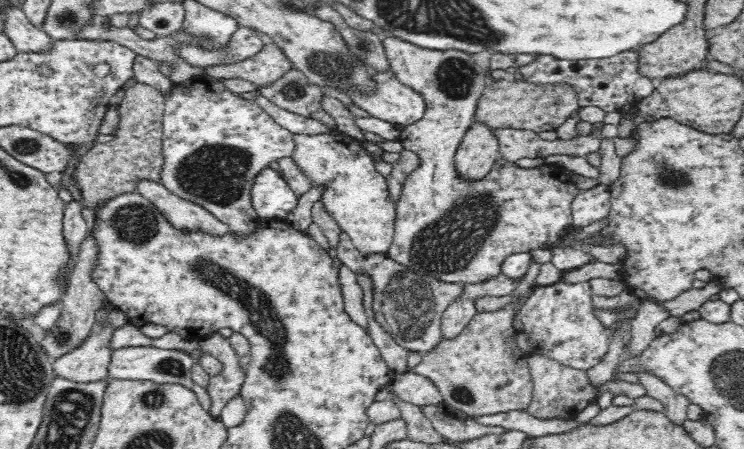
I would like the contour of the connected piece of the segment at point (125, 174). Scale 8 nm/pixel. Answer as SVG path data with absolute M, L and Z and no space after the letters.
M138 83L128 87L124 100L118 106L120 130L113 138L100 139L92 150L80 156L74 179L84 193L82 205L89 209L108 197L125 192L137 192L137 180L159 181L163 167L162 137L165 97L148 84Z

